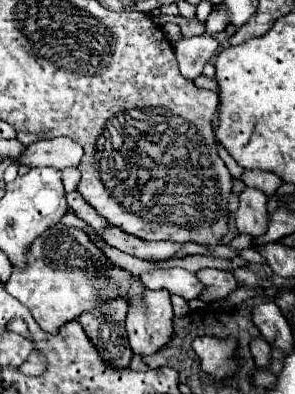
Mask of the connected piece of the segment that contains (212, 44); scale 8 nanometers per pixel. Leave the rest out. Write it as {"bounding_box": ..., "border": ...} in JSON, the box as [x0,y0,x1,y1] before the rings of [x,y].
{"bounding_box":[162,23,217,79],"border":[[[167,23],[162,26],[167,39],[171,39],[171,47],[177,55],[179,69],[187,79],[195,79],[201,75],[203,65],[217,53],[217,41],[209,35],[201,37],[183,37],[179,33],[179,25]]]}

